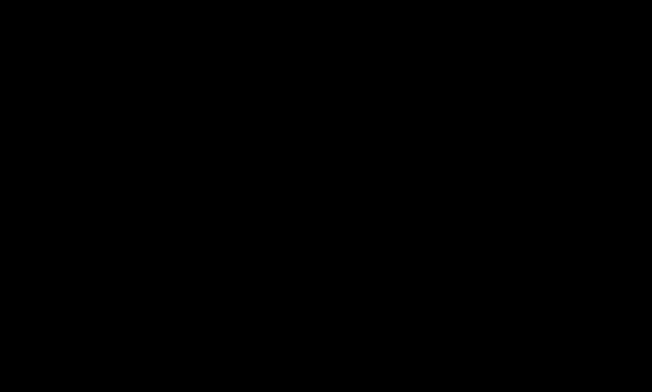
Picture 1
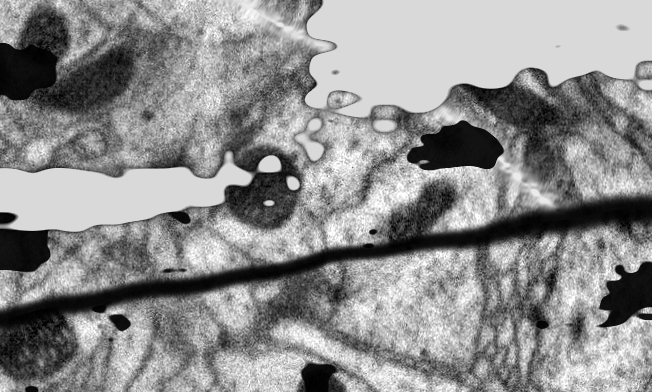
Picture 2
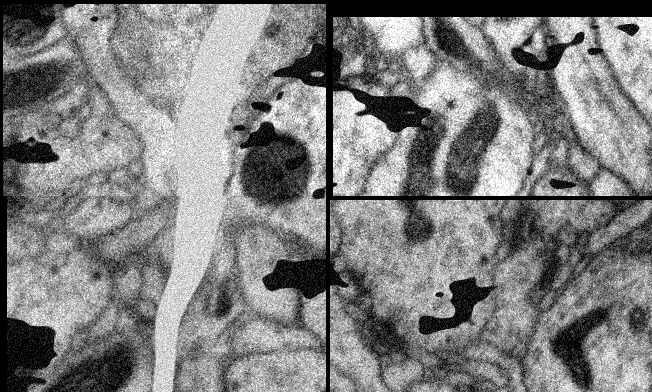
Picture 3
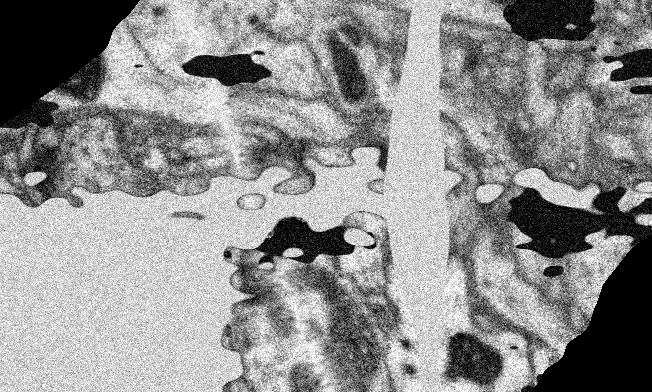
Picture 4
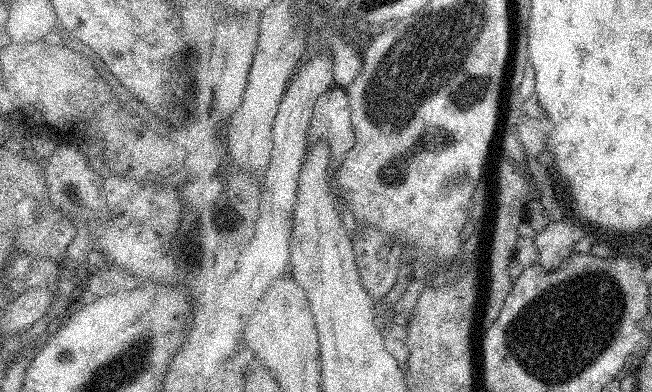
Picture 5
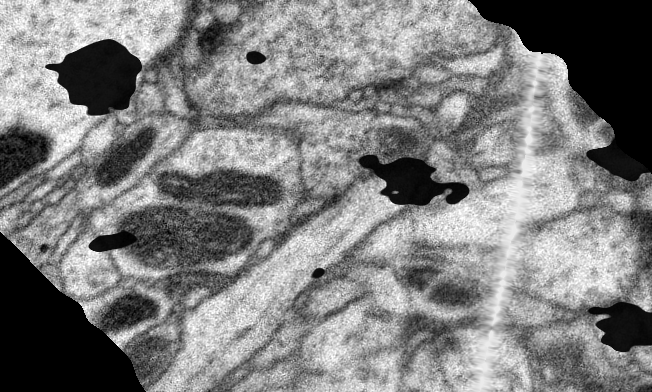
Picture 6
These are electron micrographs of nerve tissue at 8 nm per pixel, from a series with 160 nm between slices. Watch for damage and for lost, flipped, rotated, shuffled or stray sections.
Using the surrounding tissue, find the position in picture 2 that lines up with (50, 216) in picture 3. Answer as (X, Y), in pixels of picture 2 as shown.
(68, 242)

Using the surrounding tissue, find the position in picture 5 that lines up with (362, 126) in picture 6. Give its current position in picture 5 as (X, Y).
(378, 276)

